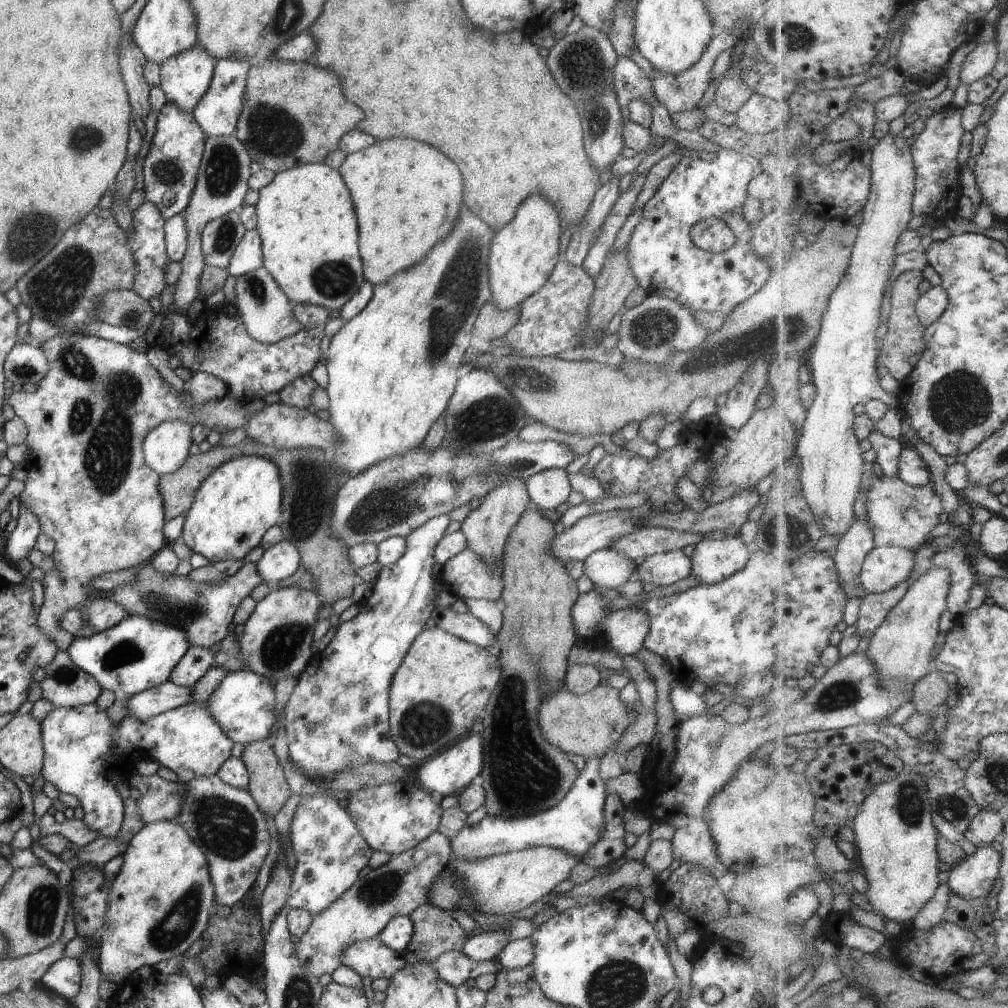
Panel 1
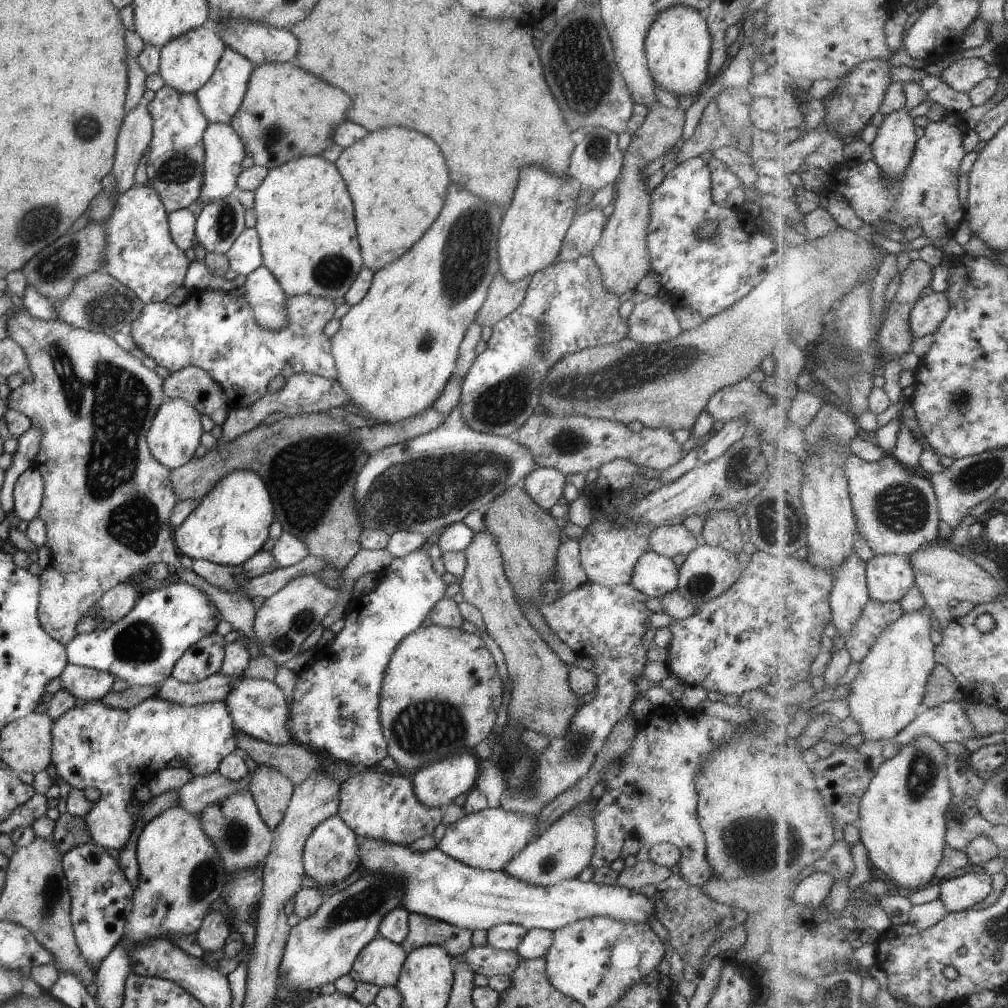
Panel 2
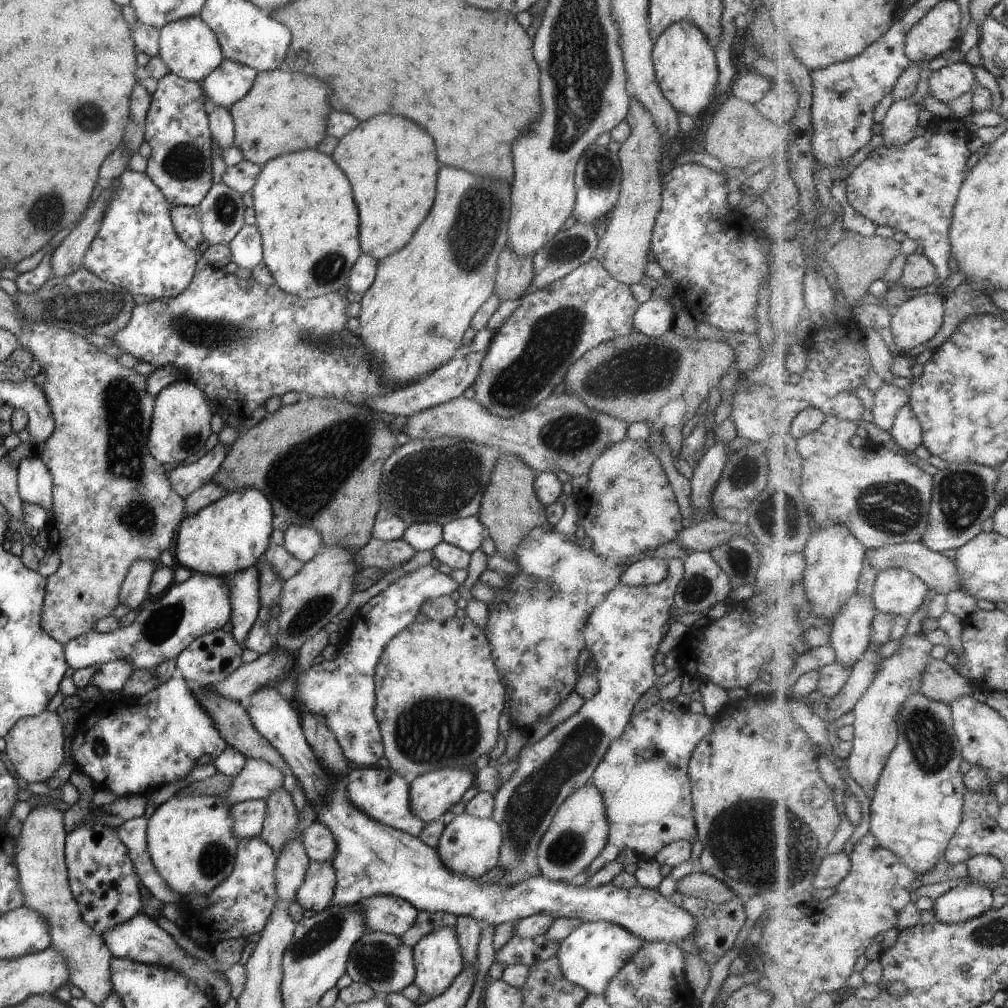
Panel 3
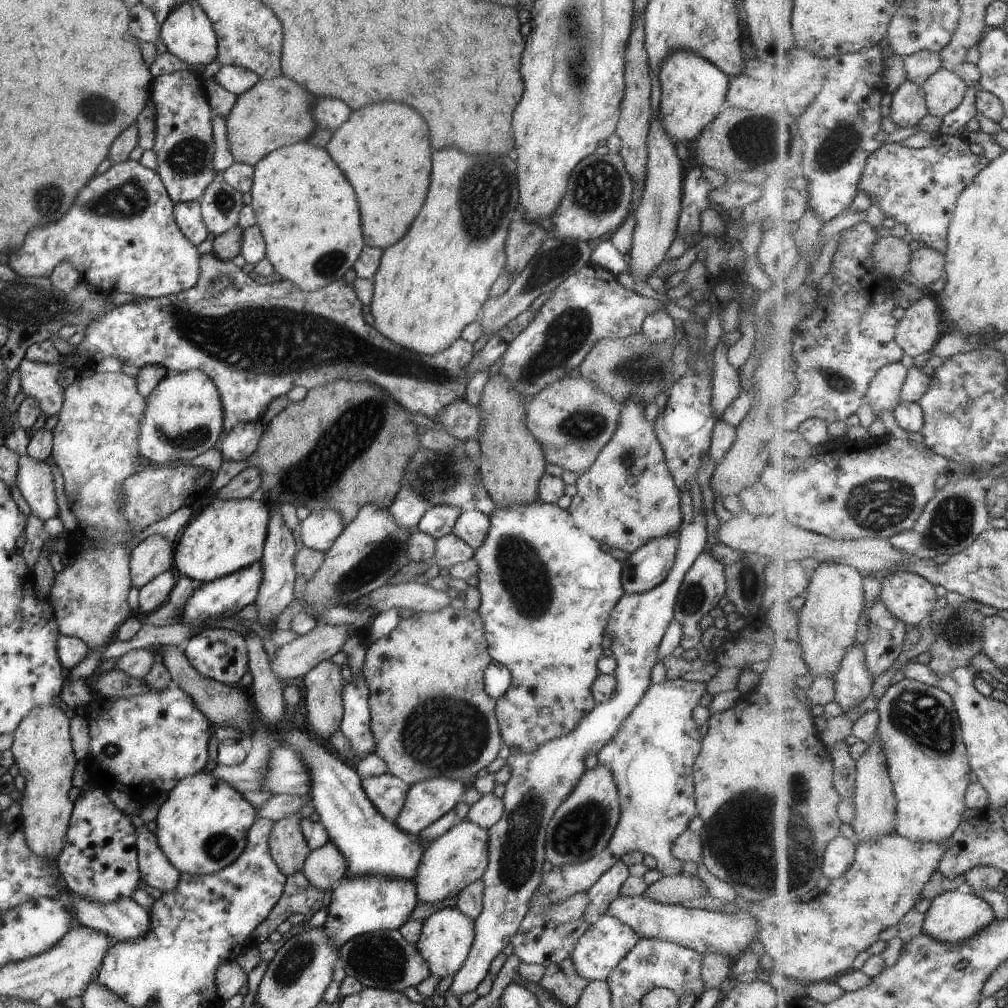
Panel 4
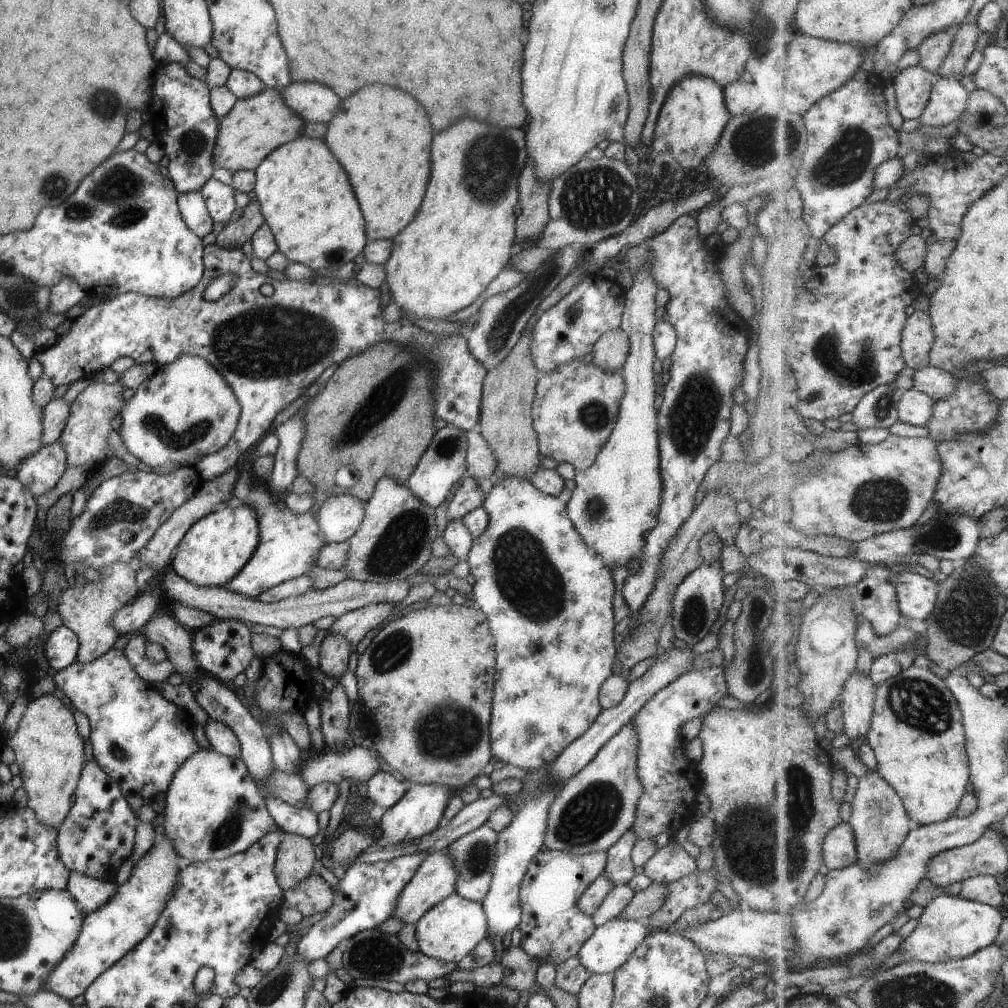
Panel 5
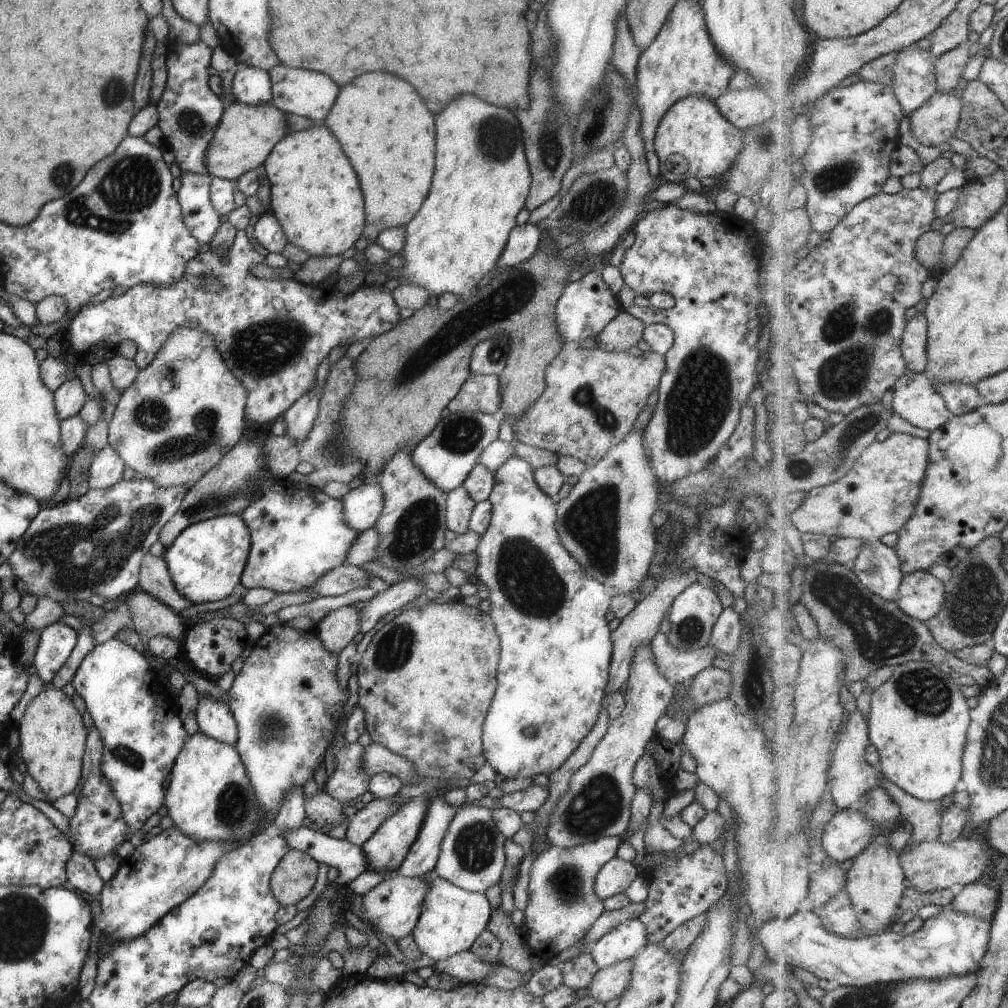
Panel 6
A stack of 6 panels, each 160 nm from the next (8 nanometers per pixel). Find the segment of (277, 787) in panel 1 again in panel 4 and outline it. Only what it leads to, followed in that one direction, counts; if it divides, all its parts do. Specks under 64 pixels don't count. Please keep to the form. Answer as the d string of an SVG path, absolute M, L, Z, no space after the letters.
M295 813L276 820L268 836L271 858L286 877L302 869L310 852L301 834L299 819L300 815Z

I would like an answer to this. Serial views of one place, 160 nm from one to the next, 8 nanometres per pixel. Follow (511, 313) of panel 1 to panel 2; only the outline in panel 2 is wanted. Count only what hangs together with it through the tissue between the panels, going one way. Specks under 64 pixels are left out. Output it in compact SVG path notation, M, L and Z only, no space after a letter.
M497 271L490 282L487 296L476 314L476 324L480 328L493 327L503 320L504 316L513 312L523 301L531 278L532 276L525 276L523 280L508 281Z

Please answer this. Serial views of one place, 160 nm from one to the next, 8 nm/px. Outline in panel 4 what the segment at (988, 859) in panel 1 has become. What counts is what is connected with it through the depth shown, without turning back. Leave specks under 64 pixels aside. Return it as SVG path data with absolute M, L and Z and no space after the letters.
M955 889L931 897L931 906L925 912L922 932L940 943L956 945L973 939L975 935L979 935L995 923L997 919L994 908L984 898L973 893L966 893L962 889Z

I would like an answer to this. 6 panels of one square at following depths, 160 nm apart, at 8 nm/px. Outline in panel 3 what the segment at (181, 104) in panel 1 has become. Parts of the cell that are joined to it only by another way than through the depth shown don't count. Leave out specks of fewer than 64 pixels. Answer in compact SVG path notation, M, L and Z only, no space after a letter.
M185 17L158 29L158 55L171 73L188 81L203 80L223 60L215 33L198 17Z

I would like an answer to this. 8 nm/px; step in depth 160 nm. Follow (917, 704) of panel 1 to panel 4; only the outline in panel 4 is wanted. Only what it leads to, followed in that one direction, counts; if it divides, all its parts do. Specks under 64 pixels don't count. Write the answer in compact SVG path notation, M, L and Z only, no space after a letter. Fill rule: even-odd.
M967 599L959 608L955 608L951 603L944 607L937 607L930 616L928 624L932 625L936 634L935 642L929 650L931 656L929 666L940 675L947 674L959 667L971 668L971 660L975 654L982 653L982 640L985 616L980 607L979 601ZM962 627L965 631L961 631Z

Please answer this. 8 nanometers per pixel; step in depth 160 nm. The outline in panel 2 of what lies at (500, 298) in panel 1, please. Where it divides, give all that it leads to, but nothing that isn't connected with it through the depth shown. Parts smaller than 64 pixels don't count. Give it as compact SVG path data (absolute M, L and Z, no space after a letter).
M529 164L519 170L517 186L502 214L497 235L496 268L505 280L523 280L525 276L532 276L556 262L565 232L576 216L575 204L579 190L580 186L572 178L553 176L541 166Z

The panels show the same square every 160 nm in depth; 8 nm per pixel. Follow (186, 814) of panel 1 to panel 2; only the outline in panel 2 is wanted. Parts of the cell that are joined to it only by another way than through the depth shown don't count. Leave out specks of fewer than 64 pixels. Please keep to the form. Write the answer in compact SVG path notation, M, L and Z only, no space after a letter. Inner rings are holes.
M249 791L235 792L227 796L225 800L219 800L217 804L205 806L198 813L201 830L205 836L211 840L215 852L219 854L219 860L223 864L226 880L233 872L247 870L247 868L257 868L262 866L265 856L267 856L271 843L271 829L259 817L255 802ZM209 910L202 918L195 941L203 952L215 952L223 947L229 932L227 916Z

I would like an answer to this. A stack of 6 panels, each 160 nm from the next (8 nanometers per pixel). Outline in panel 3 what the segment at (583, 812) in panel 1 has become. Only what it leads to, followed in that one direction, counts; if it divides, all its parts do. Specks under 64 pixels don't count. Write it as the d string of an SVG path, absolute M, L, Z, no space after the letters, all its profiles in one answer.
M463 812L445 824L437 845L436 855L448 871L459 876L479 878L487 870L496 866L502 839L500 826L490 817L479 818Z

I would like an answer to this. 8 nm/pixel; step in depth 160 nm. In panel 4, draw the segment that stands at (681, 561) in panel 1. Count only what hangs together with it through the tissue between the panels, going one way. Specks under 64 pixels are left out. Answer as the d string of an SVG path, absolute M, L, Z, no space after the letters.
M678 532L655 536L628 553L622 562L621 584L624 593L642 593L665 580L674 563Z

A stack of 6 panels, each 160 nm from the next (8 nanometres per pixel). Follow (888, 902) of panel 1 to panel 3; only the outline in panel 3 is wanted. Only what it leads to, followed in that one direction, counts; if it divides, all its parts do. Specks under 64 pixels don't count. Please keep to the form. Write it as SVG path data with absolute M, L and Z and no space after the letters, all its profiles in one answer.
M913 693L902 705L898 714L898 743L895 750L891 753L888 760L886 770L883 771L882 778L878 782L875 796L871 800L871 820L869 822L869 830L880 840L880 843L891 849L895 856L898 856L906 865L909 865L915 872L918 872L919 876L923 876L925 873L932 871L941 860L945 857L945 850L947 846L953 840L958 828L962 826L963 822L963 809L965 804L965 775L961 772L961 760L965 759L962 751L962 744L959 740L958 734L954 729L954 716L952 715L952 708L950 703L945 701L936 701L931 697L921 693Z

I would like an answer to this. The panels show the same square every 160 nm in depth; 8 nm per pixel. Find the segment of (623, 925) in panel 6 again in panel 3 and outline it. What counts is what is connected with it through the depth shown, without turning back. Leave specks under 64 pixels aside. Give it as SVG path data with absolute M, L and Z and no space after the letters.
M587 921L575 927L560 940L556 957L560 971L569 983L584 988L587 993L601 995L606 989L608 980L611 980L644 942L619 925L605 921Z

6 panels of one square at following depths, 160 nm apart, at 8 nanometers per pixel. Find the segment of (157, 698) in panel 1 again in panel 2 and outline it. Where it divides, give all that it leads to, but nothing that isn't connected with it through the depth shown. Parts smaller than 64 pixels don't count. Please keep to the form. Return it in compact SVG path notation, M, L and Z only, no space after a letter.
M217 673L195 683L181 683L175 678L168 677L159 684L153 696L159 700L167 700L183 706L216 701L223 703L225 694L229 694L235 682L237 678L225 678Z

